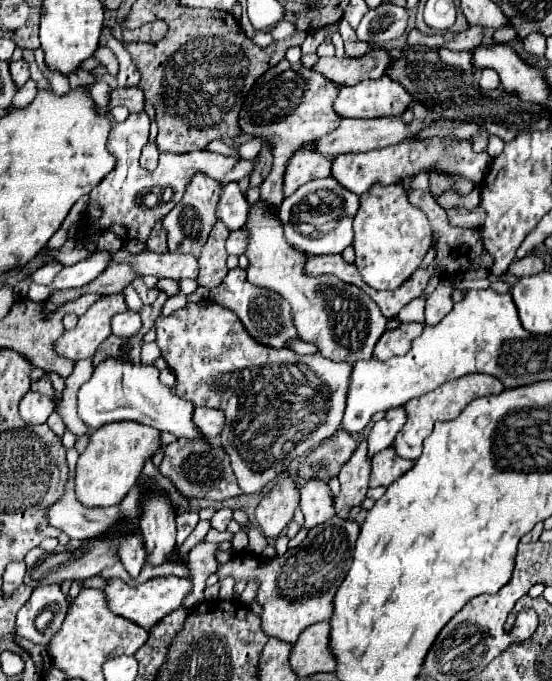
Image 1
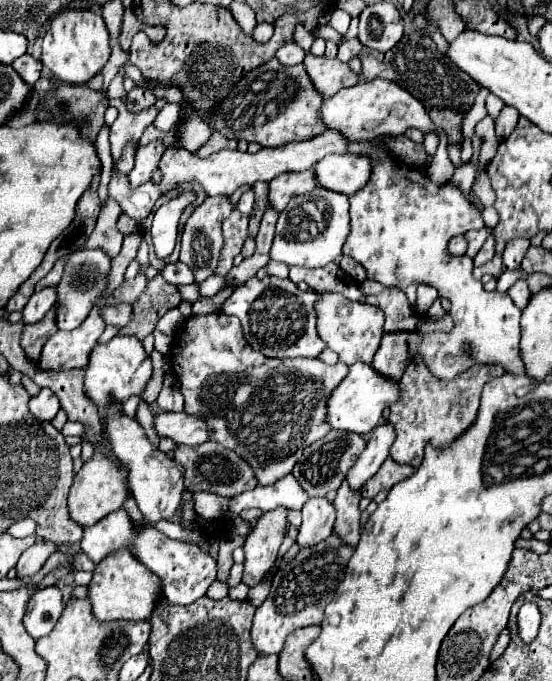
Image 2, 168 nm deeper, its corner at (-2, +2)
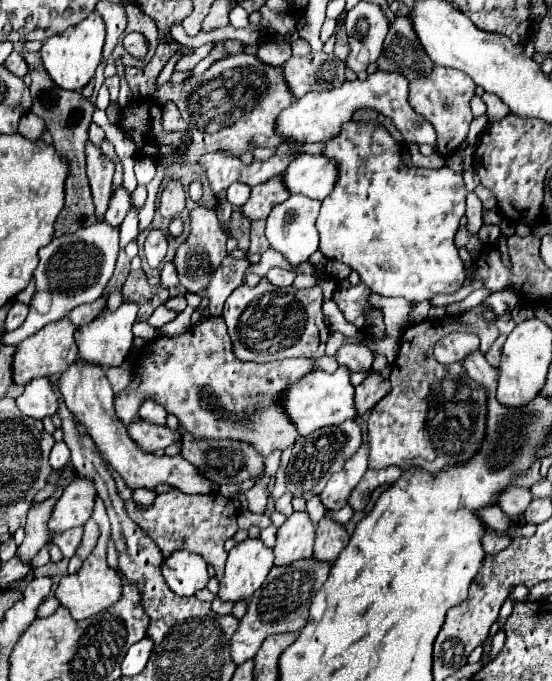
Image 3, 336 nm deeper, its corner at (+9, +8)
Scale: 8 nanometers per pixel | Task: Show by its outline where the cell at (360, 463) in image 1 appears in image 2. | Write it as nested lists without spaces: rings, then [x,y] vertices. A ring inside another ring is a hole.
[[[344,480],[338,488],[334,508],[336,508],[336,522],[334,522],[334,534],[342,540],[346,546],[356,546],[360,540],[360,492],[350,490],[348,482]]]

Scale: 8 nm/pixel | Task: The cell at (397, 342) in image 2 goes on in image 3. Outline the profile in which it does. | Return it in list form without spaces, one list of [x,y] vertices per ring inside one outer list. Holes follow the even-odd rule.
[[[369,370],[365,380],[355,388],[355,406],[357,406],[359,416],[371,410],[389,392],[389,388],[391,384],[387,384],[379,372]]]

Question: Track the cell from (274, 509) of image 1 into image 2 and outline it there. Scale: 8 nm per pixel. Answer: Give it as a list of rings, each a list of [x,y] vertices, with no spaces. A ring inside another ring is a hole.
[[[286,508],[266,512],[256,522],[244,544],[244,578],[246,586],[256,586],[264,580],[278,558],[282,538],[286,534]]]

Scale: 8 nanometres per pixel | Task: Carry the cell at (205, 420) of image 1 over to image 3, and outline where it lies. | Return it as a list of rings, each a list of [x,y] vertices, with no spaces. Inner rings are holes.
[[[143,418],[135,420],[127,428],[129,436],[145,450],[145,452],[155,452],[171,446],[173,442],[179,442],[183,438],[181,430],[171,430],[167,424],[153,424]]]

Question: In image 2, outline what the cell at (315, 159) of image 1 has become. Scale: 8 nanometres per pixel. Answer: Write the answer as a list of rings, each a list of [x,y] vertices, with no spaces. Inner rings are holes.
[[[306,170],[304,174],[280,174],[280,178],[274,178],[270,182],[268,192],[268,204],[282,212],[286,204],[300,194],[308,194],[316,188],[316,182],[312,182],[312,170]]]

